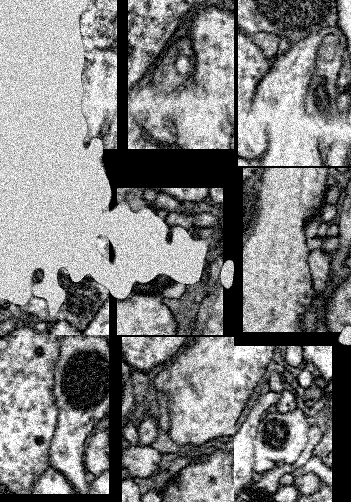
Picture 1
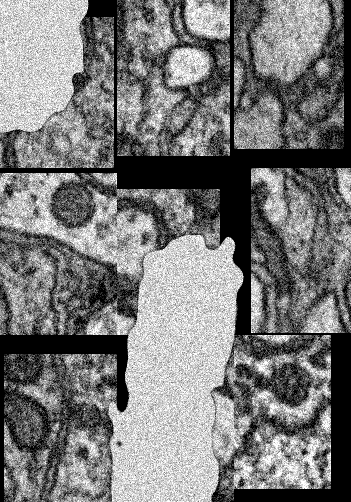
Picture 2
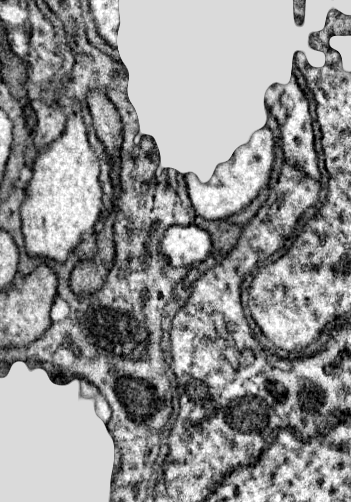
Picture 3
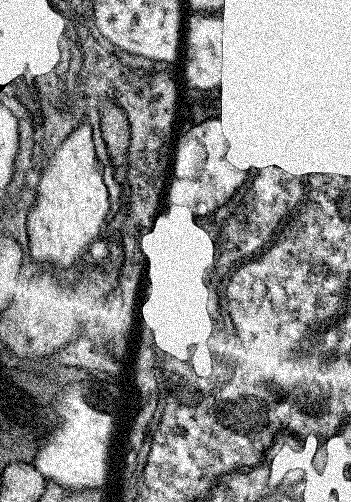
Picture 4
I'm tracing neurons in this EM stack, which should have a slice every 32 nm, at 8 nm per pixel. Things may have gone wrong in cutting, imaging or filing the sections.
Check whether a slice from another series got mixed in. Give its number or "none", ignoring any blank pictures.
1

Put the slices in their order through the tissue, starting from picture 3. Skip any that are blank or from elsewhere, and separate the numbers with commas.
3, 4, 2

